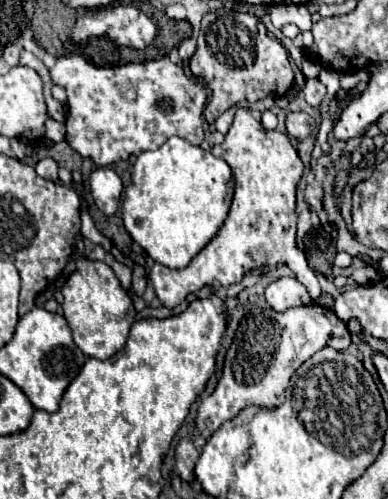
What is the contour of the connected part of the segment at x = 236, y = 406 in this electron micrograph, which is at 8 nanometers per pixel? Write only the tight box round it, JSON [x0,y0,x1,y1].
[196,304,350,440]

